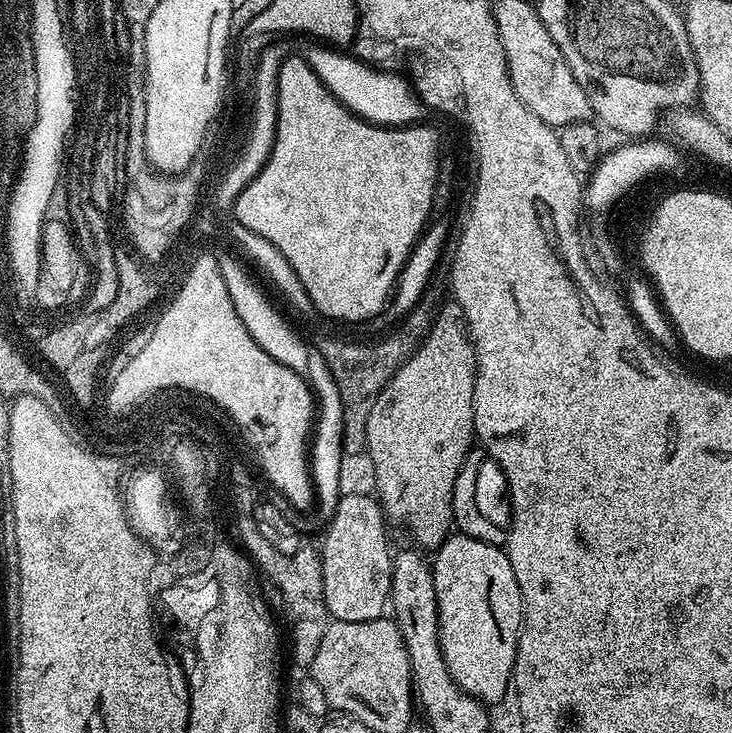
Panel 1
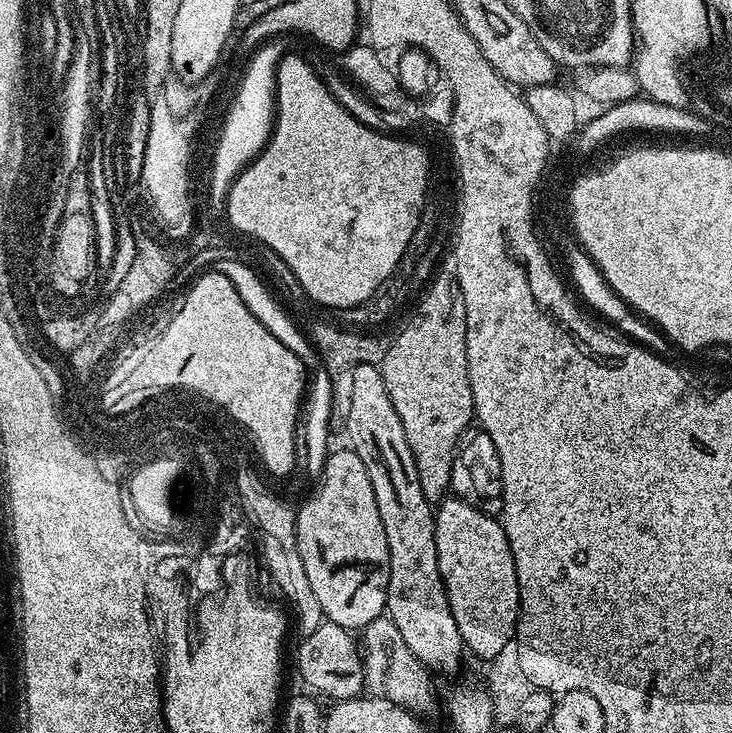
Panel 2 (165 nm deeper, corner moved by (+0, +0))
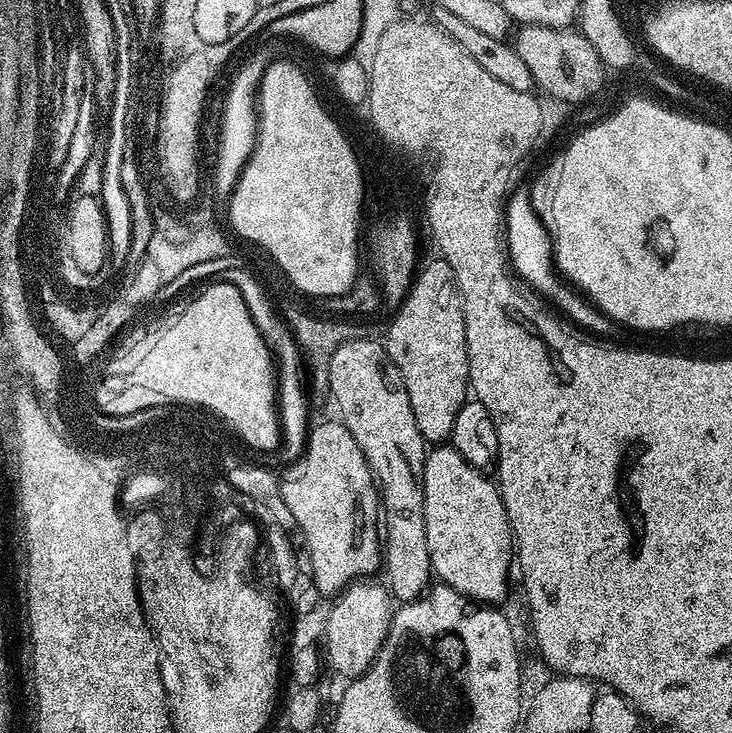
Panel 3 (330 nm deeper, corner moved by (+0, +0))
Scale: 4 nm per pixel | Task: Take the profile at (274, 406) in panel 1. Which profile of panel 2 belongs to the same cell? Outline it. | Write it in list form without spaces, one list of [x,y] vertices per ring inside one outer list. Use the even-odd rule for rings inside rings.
[[[213,273],[196,283],[183,303],[182,310],[169,325],[164,326],[162,338],[158,338],[154,347],[164,352],[164,364],[168,364],[168,368],[164,368],[164,384],[192,384],[192,388],[204,388],[204,392],[212,392],[220,404],[228,404],[228,408],[232,408],[232,412],[236,412],[236,416],[240,416],[240,420],[244,420],[244,424],[256,432],[254,442],[260,440],[256,448],[264,448],[268,474],[273,477],[288,476],[295,470],[298,421],[306,396],[304,363],[254,318],[226,274]]]

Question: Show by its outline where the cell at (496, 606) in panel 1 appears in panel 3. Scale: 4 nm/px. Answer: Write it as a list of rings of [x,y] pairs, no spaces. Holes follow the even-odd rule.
[[[436,446],[424,458],[424,513],[426,514],[426,546],[430,550],[432,571],[470,600],[489,606],[499,605],[508,592],[508,571],[514,568],[514,537],[504,499],[495,483],[475,468],[454,447]]]

